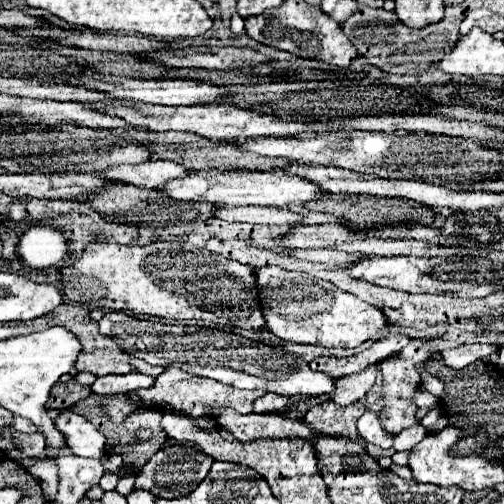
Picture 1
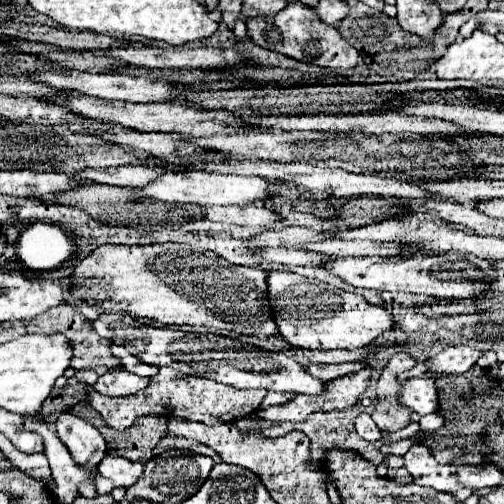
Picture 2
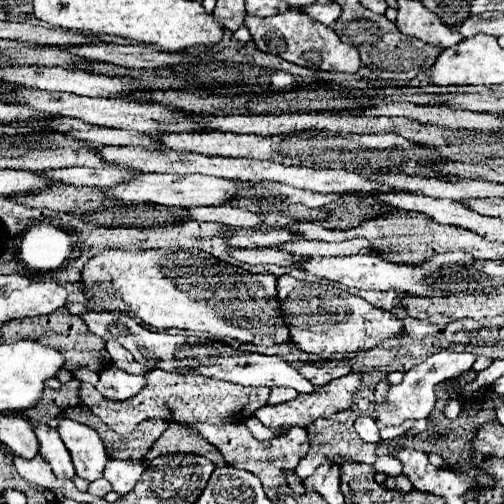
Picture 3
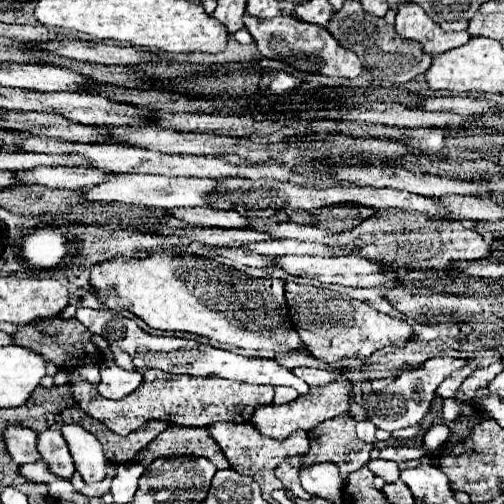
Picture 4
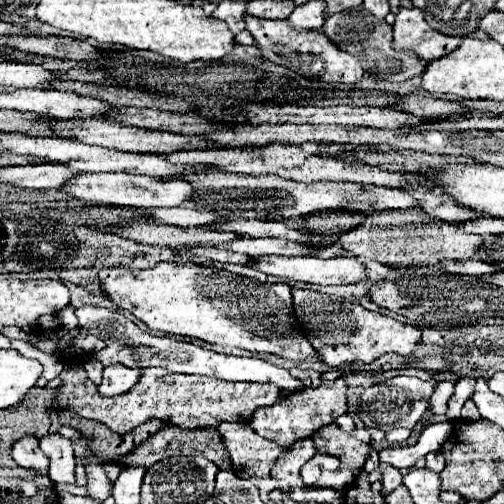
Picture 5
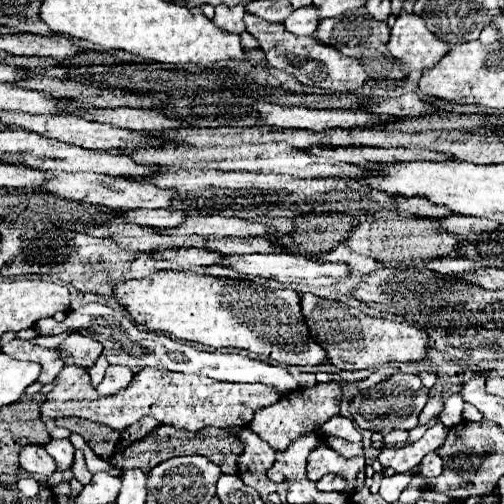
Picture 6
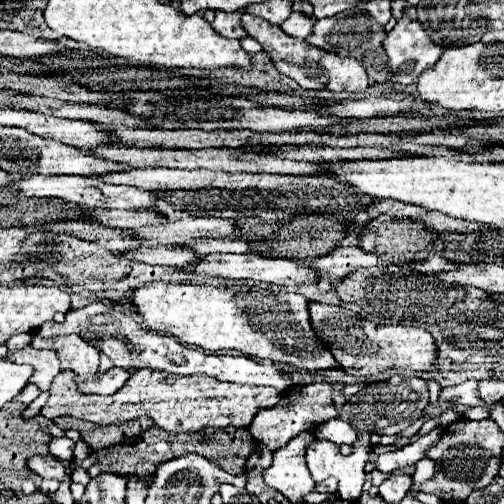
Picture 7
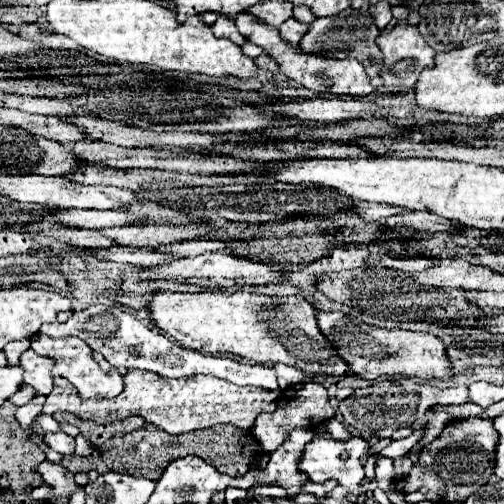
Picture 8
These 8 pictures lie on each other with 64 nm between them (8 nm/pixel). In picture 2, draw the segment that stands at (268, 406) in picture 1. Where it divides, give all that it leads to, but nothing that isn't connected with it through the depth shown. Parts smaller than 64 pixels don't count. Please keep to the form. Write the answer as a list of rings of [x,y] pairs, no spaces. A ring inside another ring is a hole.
[[[268,392],[260,404],[260,410],[268,406],[280,406],[280,404],[286,404],[286,392]]]

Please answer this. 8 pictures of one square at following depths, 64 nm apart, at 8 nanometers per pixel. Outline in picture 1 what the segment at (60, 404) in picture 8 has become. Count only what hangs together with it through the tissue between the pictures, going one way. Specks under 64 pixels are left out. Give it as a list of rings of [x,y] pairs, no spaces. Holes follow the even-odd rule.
[[[166,368],[164,374],[160,374],[154,382],[152,388],[148,390],[136,390],[128,396],[116,396],[116,398],[104,398],[104,410],[108,416],[112,416],[114,422],[124,422],[124,416],[136,408],[162,408],[162,406],[172,406],[174,410],[180,410],[182,414],[188,416],[210,416],[212,412],[216,414],[218,408],[230,406],[240,414],[250,414],[252,412],[252,402],[256,398],[260,398],[262,392],[260,390],[240,390],[228,384],[222,384],[218,380],[212,378],[200,378],[200,376],[192,376],[180,368]]]

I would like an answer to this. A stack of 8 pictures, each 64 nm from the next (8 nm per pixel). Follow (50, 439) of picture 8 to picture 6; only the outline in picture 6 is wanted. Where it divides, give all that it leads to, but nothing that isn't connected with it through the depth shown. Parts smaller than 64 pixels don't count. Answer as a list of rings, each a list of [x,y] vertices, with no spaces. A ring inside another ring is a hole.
[[[50,440],[48,444],[44,444],[44,450],[56,462],[56,472],[48,478],[50,486],[56,486],[64,480],[64,472],[70,470],[74,464],[74,446],[70,440]]]

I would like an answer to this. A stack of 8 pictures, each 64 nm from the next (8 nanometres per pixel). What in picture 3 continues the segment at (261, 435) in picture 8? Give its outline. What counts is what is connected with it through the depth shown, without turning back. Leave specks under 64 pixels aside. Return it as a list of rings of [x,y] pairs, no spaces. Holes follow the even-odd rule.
[[[350,372],[342,378],[336,378],[332,382],[328,382],[326,386],[320,386],[316,388],[312,394],[298,394],[294,400],[290,402],[284,402],[280,406],[262,406],[254,416],[264,424],[264,426],[270,426],[270,428],[282,428],[282,426],[306,426],[310,422],[314,422],[316,418],[328,418],[336,412],[342,412],[342,410],[348,410],[352,408],[354,404],[354,396],[358,394],[362,386],[362,374],[358,372]]]

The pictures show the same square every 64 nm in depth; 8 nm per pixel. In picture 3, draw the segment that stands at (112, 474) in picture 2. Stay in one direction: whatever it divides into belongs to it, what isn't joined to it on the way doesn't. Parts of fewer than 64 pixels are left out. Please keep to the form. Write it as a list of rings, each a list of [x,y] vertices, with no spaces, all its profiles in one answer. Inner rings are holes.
[[[108,458],[106,468],[104,468],[104,478],[108,482],[112,482],[112,488],[124,496],[128,494],[134,484],[140,480],[142,472],[144,472],[144,464],[142,462],[132,462],[132,460],[114,460]]]

